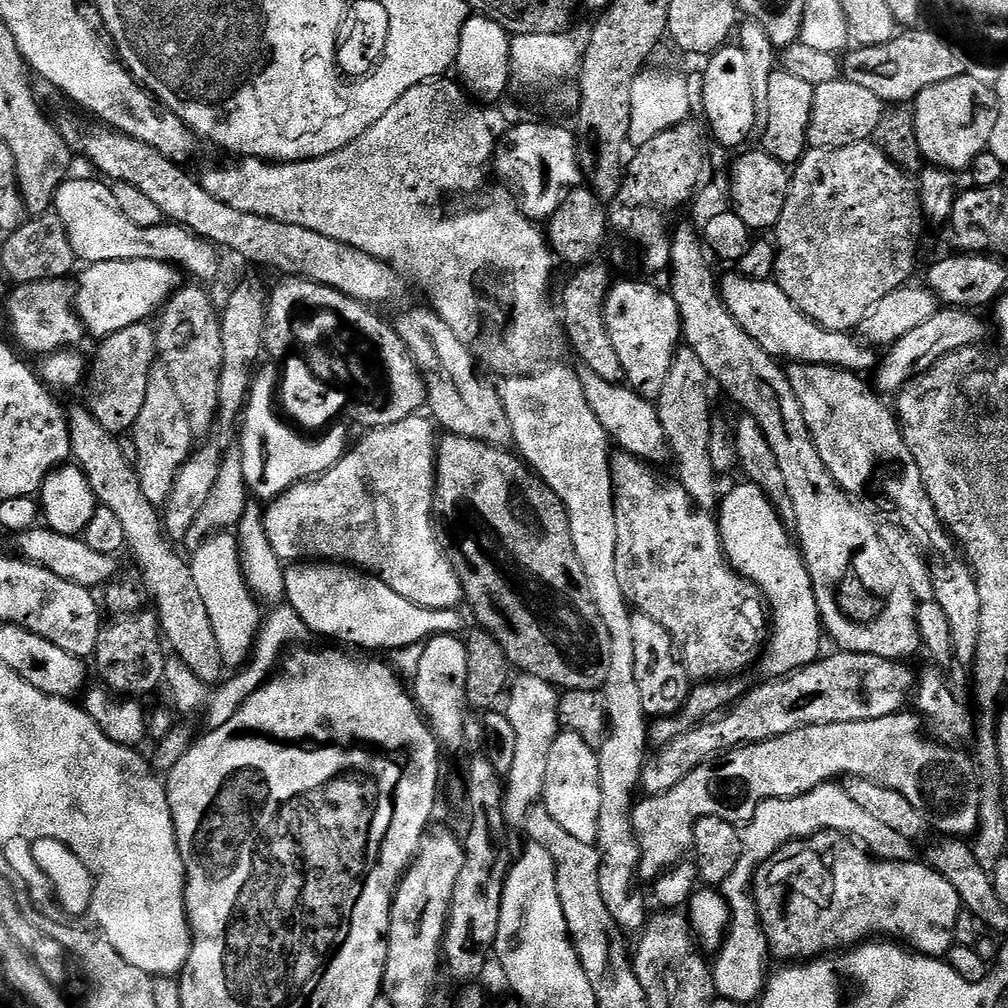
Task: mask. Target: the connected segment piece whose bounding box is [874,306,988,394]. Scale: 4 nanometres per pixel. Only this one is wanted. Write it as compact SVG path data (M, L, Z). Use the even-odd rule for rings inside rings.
M941 307L934 314L934 318L929 318L927 322L922 322L922 326L910 330L910 334L898 338L898 342L885 351L888 353L882 356L874 372L877 384L875 387L881 393L899 393L904 385L911 382L915 376L923 376L925 372L930 371L946 354L987 341L984 339L988 336L988 328L976 316L979 315L967 308Z

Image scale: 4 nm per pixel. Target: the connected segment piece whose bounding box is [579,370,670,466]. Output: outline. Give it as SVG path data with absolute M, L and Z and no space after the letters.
M587 370L581 371L579 377L590 410L594 410L598 422L602 422L602 430L606 430L609 441L619 451L629 452L631 456L636 456L652 466L660 466L656 464L669 459L668 439L662 430L662 422L656 413L656 404L653 401L642 398L637 392L621 383L610 384Z

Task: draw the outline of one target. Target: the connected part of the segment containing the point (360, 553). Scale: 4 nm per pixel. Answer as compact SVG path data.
M417 414L410 418L402 418L402 422L394 422L390 426L365 431L363 435L364 437L357 444L355 441L345 451L344 457L329 472L323 472L320 476L295 484L294 487L288 488L282 495L271 501L267 505L262 534L268 538L274 554L283 562L339 562L361 572L367 572L369 576L378 577L382 582L386 582L386 586L390 586L390 590L394 590L394 594L402 594L402 598L406 598L411 604L418 605L419 608L432 610L460 608L464 600L464 587L438 539L432 514L432 498L436 495L437 425L427 415Z

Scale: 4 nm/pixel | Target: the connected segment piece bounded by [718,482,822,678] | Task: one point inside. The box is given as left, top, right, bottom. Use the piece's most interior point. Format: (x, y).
(758, 548)

